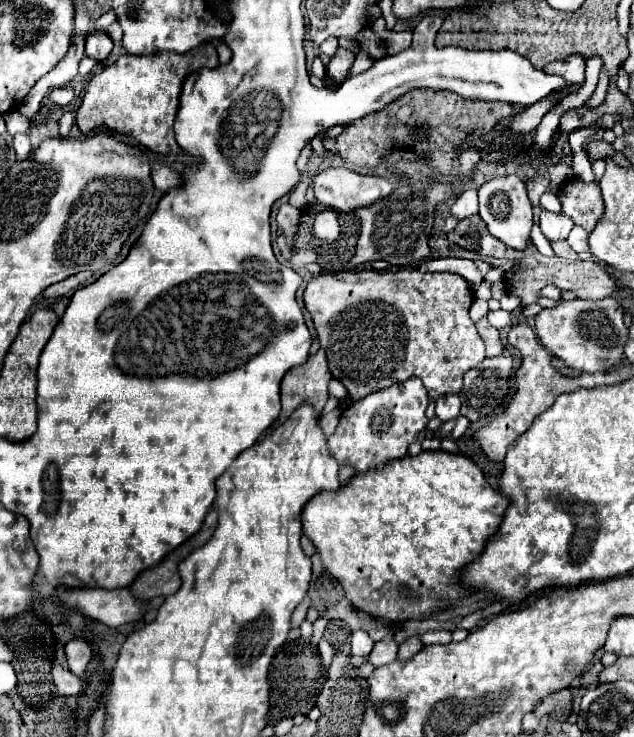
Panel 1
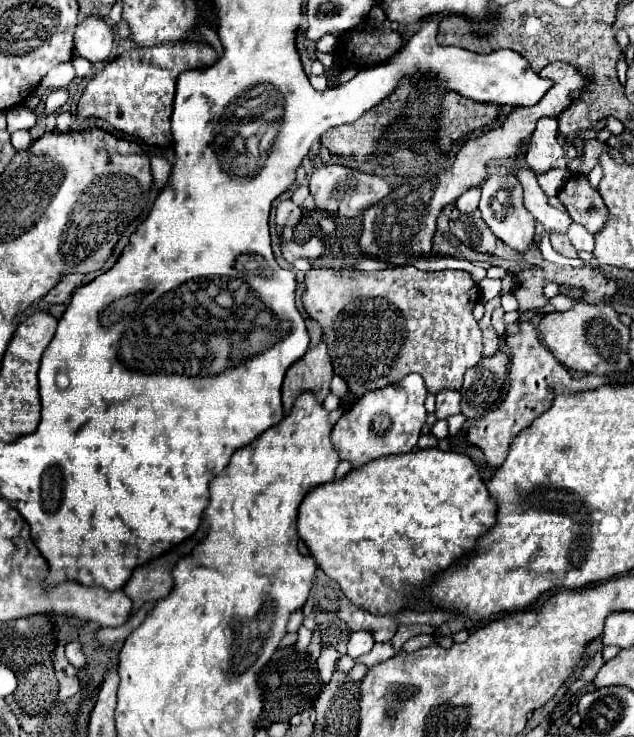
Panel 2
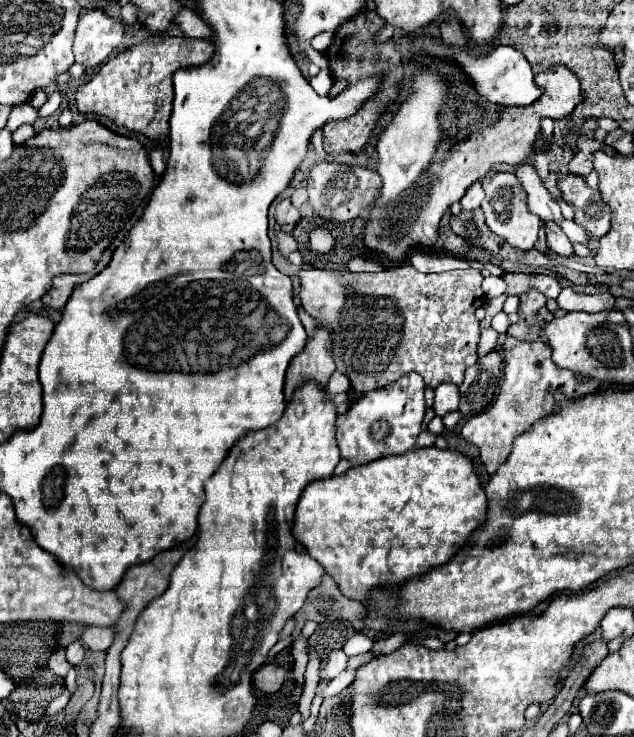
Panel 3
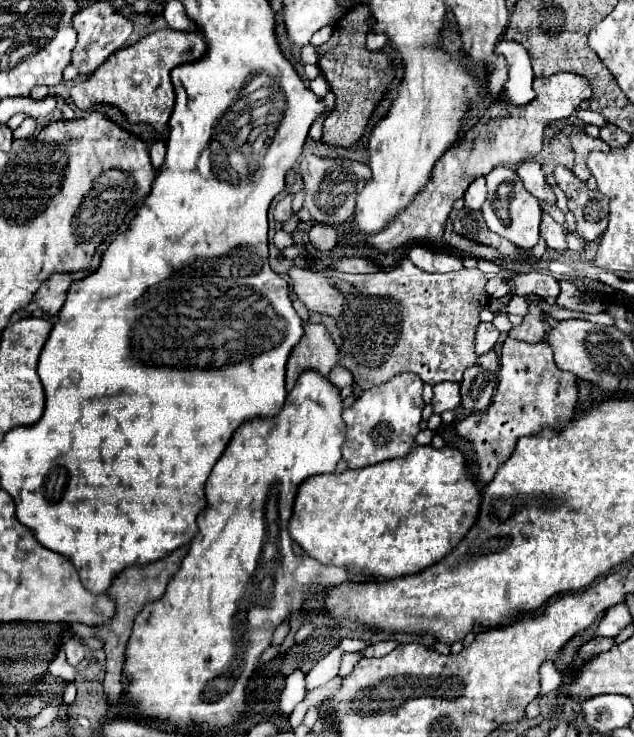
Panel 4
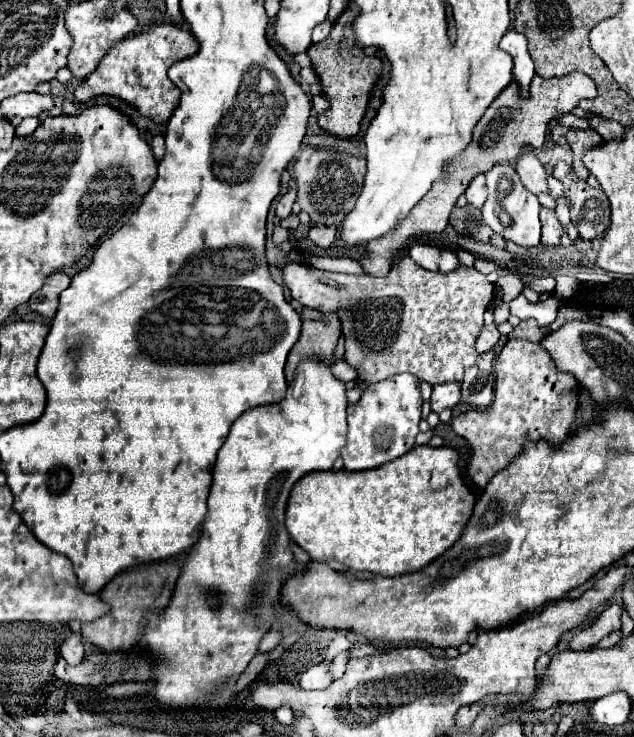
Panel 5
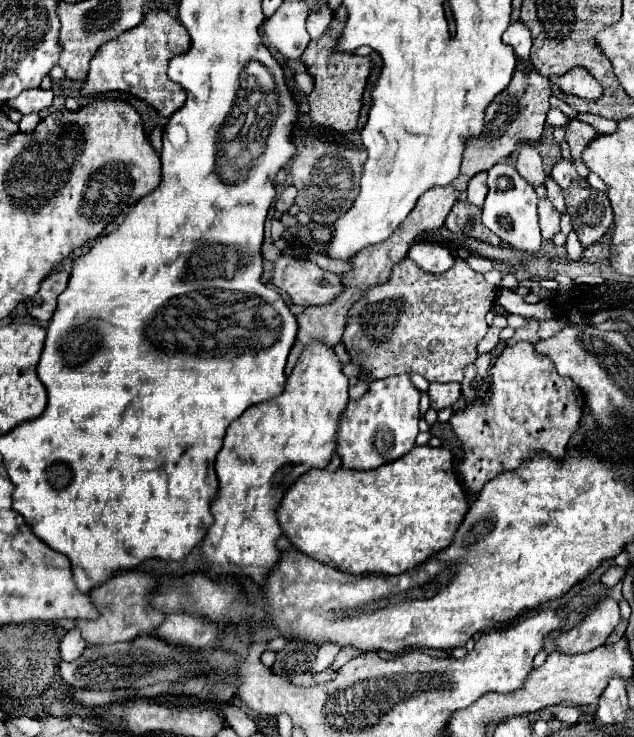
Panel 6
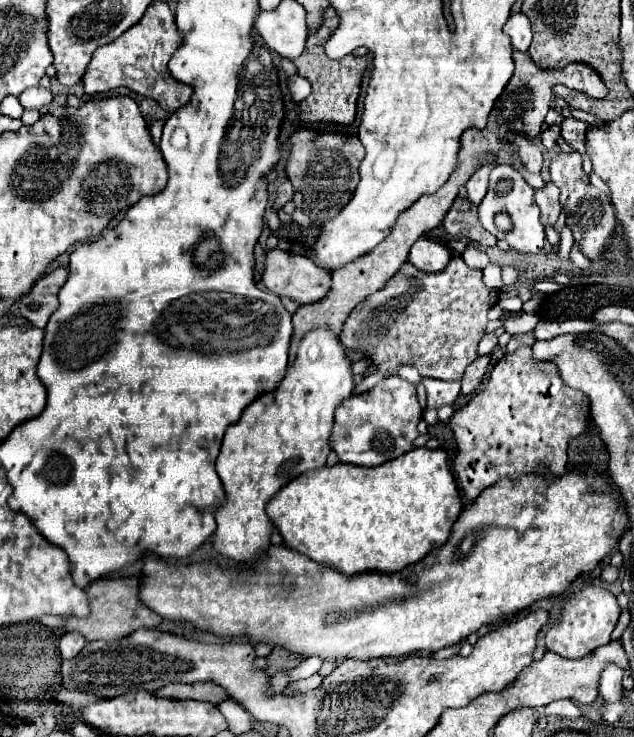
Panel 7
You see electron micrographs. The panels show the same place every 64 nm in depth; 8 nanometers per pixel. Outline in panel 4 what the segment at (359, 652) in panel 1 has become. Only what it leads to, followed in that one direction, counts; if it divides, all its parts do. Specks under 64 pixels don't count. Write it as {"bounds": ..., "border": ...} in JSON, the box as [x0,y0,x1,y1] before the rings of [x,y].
{"bounds":[338,638,366,652],"border":[[[342,638],[342,640],[338,642],[338,648],[340,648],[342,652],[358,652],[358,650],[362,650],[364,646],[366,646],[366,642],[362,642],[360,639]]]}

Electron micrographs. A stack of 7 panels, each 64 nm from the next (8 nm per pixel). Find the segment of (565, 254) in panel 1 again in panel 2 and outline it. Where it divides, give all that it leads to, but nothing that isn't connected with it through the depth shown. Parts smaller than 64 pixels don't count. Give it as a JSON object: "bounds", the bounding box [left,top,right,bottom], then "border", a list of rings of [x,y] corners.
{"bounds":[550,232,576,258],"border":[[[550,232],[550,242],[554,246],[554,250],[562,256],[568,256],[568,258],[576,258],[576,248],[570,244],[568,236],[562,234],[562,232]]]}

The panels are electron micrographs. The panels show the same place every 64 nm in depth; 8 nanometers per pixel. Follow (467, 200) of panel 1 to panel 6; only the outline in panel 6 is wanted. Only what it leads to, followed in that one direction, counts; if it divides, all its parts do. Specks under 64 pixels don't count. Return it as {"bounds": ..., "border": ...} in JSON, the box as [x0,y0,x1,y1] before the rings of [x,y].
{"bounds":[466,172,488,206],"border":[[[478,172],[468,182],[468,190],[466,190],[468,192],[468,202],[480,206],[484,202],[484,198],[486,198],[486,190],[488,190],[488,186],[486,186],[486,172]]]}

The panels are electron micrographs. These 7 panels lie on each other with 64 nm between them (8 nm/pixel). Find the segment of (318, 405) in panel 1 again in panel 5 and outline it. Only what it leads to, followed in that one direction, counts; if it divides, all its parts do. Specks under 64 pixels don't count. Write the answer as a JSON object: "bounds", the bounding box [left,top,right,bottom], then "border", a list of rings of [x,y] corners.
{"bounds":[286,312,342,382],"border":[[[336,312],[324,314],[324,320],[302,320],[302,332],[298,342],[288,354],[286,380],[292,382],[294,370],[306,356],[318,356],[322,360],[332,360],[338,338],[342,336],[342,324]]]}

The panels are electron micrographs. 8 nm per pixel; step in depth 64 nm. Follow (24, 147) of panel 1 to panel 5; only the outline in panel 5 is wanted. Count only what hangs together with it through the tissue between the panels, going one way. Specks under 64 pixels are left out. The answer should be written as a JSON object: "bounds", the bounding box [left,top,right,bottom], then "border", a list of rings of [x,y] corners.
{"bounds":[16,116,40,136],"border":[[[36,116],[24,118],[24,120],[20,122],[20,126],[16,128],[16,136],[30,136],[30,134],[38,128],[38,124],[40,124],[40,120],[38,120]]]}

